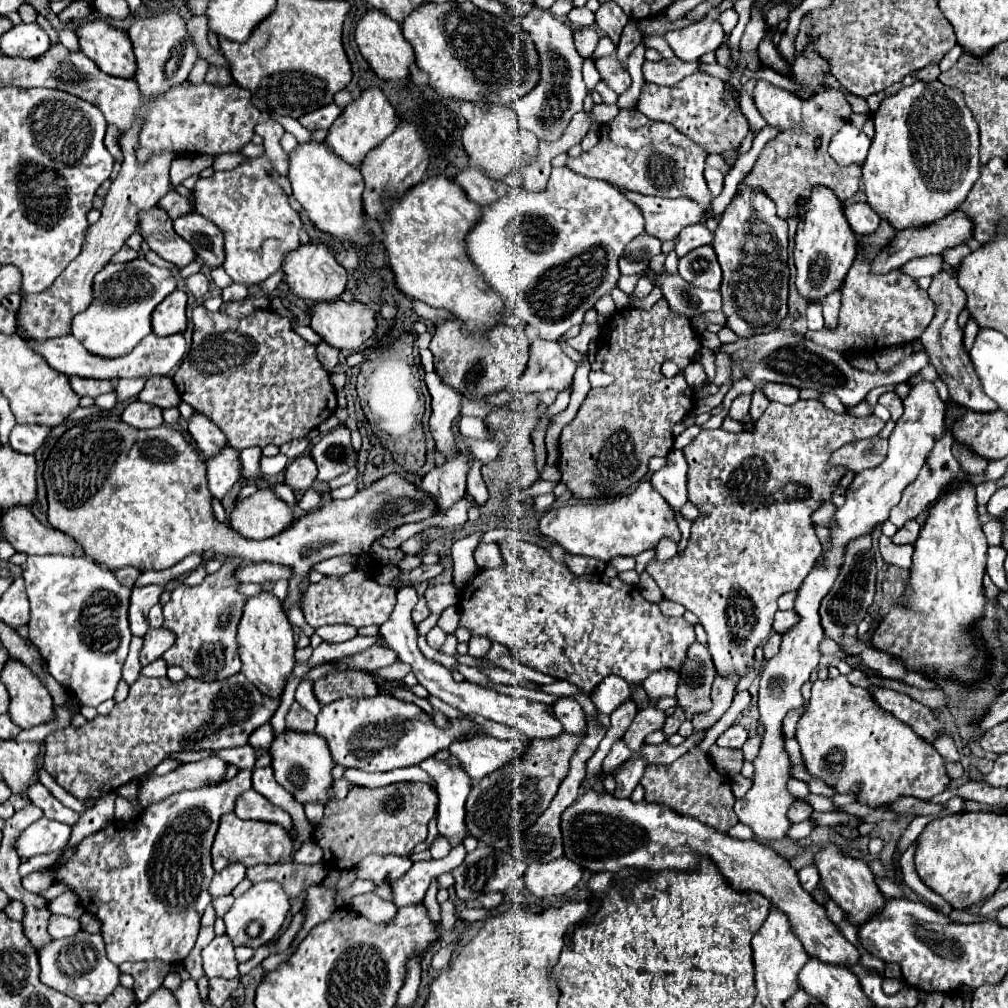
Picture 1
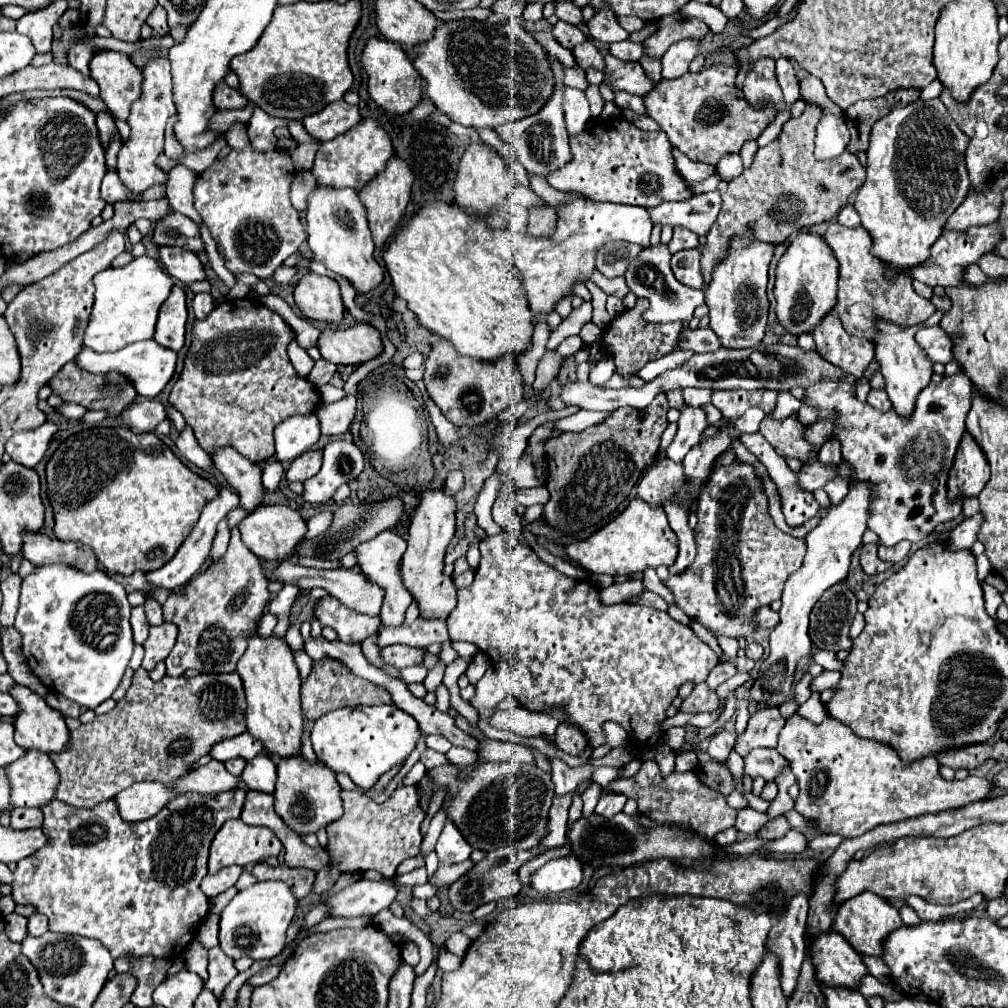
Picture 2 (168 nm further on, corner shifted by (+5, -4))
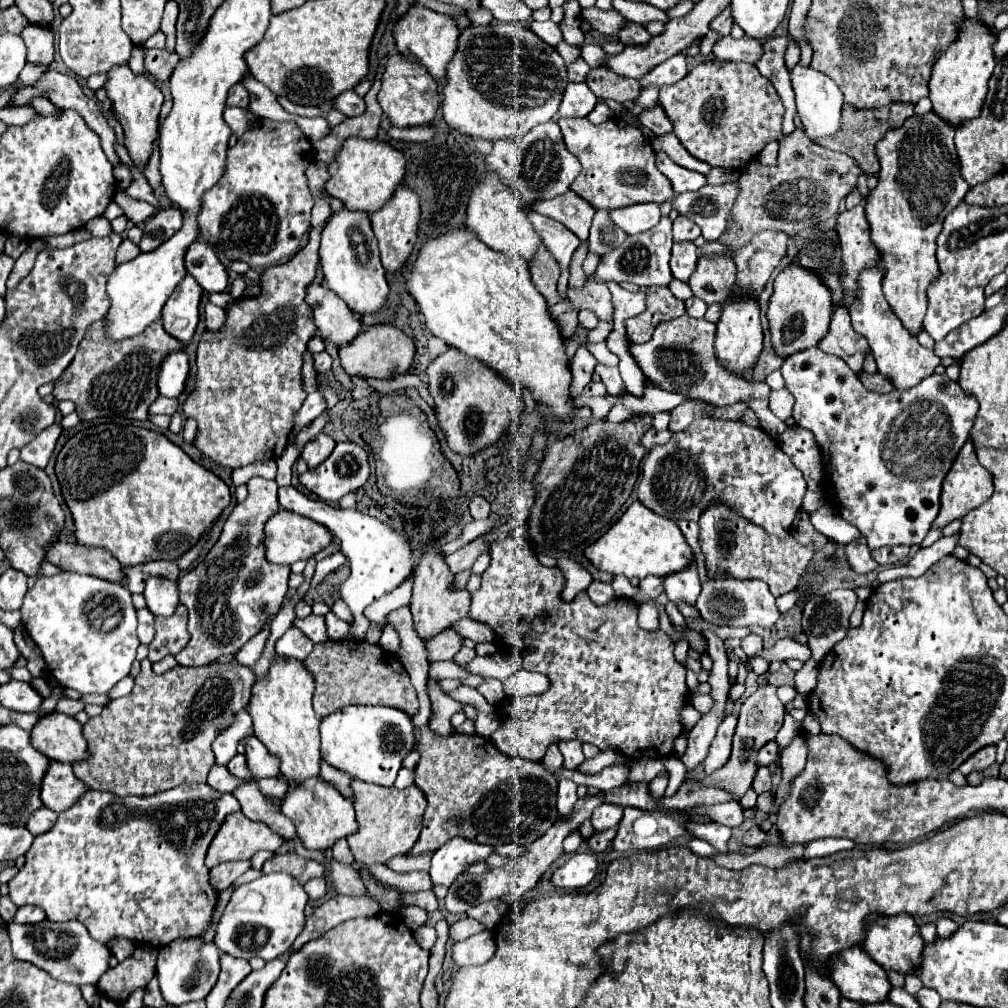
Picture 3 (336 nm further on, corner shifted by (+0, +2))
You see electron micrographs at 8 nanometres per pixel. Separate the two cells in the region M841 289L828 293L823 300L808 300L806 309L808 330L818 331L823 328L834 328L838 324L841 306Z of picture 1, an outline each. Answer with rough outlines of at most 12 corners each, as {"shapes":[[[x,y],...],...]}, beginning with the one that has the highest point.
{"shapes":[[[841,289],[822,300],[824,328],[838,324]],[[808,300],[808,330],[824,328],[822,300]]]}

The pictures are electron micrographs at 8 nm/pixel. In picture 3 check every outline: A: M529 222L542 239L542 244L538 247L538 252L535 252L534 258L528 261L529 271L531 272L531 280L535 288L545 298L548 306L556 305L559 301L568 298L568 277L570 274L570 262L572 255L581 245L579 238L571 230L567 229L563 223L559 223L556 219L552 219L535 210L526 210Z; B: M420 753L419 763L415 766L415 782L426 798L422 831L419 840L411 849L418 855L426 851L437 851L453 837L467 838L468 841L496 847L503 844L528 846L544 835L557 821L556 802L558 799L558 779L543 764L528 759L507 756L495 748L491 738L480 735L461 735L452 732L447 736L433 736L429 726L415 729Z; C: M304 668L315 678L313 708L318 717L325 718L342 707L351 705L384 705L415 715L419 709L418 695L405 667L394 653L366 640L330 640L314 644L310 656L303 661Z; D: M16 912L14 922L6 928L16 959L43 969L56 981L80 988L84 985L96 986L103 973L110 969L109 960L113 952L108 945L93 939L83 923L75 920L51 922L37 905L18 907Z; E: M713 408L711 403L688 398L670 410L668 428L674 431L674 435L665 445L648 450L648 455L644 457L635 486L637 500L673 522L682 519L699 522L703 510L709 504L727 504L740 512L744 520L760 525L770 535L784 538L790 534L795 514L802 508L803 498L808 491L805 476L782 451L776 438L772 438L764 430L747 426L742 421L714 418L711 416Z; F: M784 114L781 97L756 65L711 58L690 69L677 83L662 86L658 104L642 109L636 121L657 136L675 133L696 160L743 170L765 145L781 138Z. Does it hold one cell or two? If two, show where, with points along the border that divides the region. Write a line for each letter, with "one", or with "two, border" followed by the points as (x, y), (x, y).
A: two, border (542, 244), (560, 267), (557, 294), (561, 300)
B: one
C: one
D: two, border (46, 919), (35, 923), (14, 922)
E: two, border (710, 416), (699, 418), (687, 428), (674, 433)
F: two, border (657, 104), (662, 108), (672, 125), (672, 132)

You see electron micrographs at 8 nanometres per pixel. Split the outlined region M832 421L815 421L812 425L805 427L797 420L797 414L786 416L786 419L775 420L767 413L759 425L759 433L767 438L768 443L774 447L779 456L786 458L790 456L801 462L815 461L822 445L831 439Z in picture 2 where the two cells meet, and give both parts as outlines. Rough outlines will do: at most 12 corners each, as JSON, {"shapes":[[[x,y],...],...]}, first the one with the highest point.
{"shapes":[[[767,413],[759,433],[779,456],[815,461],[797,414],[775,420]],[[832,421],[804,428],[804,439],[818,451],[831,439]]]}

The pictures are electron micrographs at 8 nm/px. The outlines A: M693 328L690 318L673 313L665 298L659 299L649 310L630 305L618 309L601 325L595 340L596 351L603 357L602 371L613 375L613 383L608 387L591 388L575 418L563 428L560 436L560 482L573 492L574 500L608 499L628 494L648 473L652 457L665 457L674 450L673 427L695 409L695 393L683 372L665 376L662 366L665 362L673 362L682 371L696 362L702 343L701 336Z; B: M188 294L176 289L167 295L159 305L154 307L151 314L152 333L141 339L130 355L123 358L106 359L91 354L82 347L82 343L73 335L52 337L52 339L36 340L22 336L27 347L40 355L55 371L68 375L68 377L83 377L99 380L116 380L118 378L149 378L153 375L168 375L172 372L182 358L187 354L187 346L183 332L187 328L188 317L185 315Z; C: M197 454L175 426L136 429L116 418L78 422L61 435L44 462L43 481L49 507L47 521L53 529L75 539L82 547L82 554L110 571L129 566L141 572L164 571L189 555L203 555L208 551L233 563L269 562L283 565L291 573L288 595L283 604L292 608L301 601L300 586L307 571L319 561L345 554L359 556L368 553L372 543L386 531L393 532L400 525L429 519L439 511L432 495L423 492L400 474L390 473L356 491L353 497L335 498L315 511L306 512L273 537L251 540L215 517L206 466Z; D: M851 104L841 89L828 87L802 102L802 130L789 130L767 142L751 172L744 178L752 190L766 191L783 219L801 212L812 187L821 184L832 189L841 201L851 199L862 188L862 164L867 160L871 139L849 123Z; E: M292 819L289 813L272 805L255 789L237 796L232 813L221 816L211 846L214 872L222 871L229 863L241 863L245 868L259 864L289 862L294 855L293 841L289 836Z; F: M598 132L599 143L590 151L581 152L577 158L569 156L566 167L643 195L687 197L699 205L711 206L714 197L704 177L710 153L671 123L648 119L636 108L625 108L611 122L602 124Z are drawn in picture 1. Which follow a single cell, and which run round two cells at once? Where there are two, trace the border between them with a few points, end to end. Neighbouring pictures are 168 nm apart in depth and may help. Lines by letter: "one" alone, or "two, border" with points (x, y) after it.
A: one
B: two, border (152, 332), (159, 336), (182, 332)
C: one
D: two, border (848, 122), (831, 137), (827, 147), (828, 154), (840, 166), (856, 162), (861, 165)
E: two, border (232, 812), (244, 819), (277, 822), (287, 830)
F: one

